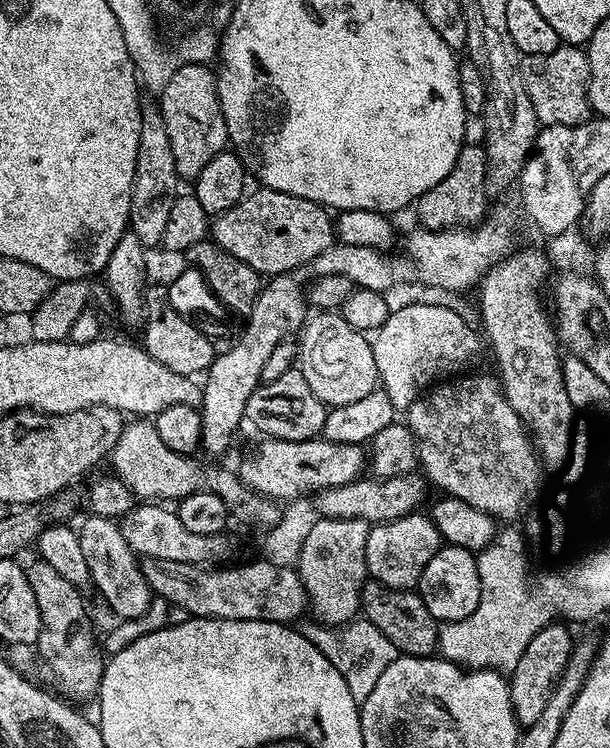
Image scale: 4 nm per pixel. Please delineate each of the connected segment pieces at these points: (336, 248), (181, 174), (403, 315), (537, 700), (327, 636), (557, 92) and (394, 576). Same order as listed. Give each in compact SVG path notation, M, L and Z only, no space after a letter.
M500 208L494 212L470 228L445 228L443 232L431 232L428 228L417 227L416 232L405 238L404 253L401 256L391 256L391 251L370 246L334 242L306 267L271 277L261 287L252 312L246 316L248 325L240 340L238 336L232 347L221 351L207 372L203 373L204 399L200 401L199 407L202 418L200 443L203 451L208 451L212 456L220 456L231 446L231 436L239 430L240 424L245 423L246 402L250 402L250 394L254 394L254 390L260 387L262 366L266 366L274 346L295 337L305 327L306 285L310 277L342 274L342 278L350 278L350 282L357 288L385 294L391 293L395 284L404 284L407 280L417 280L428 288L441 288L444 292L475 289L484 275L517 247L516 236L512 233L511 210Z
M183 64L174 70L174 78L158 93L158 107L170 134L176 175L181 181L194 182L214 154L225 151L228 144L226 122L216 93L216 74L207 64Z
M404 304L400 309L389 311L386 322L371 337L379 387L388 395L397 410L407 410L422 393L445 378L463 373L472 360L472 355L482 348L477 332L452 308L444 304Z
M553 622L538 630L534 638L530 638L530 646L526 646L526 654L518 658L518 666L510 674L508 689L510 690L510 702L516 715L516 721L522 726L527 726L538 722L542 710L554 694L555 687L558 686L559 679L562 678L570 661L571 652L574 647L574 639L563 628L563 623Z
M304 618L297 621L294 627L300 636L318 646L318 650L330 658L334 670L346 678L346 686L350 686L350 694L354 694L358 702L370 698L370 690L374 690L378 674L382 674L382 670L386 670L386 666L390 666L390 662L394 662L398 655L394 642L390 642L390 638L386 638L378 626L363 618L357 618L343 627L325 626L315 619Z
M561 46L545 56L525 56L520 61L520 73L541 125L574 126L589 119L588 54L583 47Z
M419 511L410 512L402 518L387 520L385 524L374 524L369 527L368 537L366 538L366 566L371 579L377 580L380 584L385 584L391 588L415 589L422 578L422 570L426 570L430 558L438 554L442 546L440 531L438 526L434 526L431 515L420 516Z

